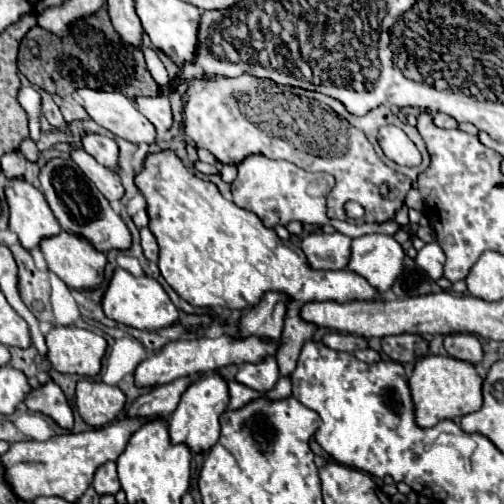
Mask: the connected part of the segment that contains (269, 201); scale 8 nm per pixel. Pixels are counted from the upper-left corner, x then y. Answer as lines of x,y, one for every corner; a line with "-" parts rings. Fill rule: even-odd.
250,156
238,164
238,178
232,182
234,202
254,212
264,226
286,226
292,220
302,224
326,224
326,196
334,188
334,178
322,172
306,172
286,160

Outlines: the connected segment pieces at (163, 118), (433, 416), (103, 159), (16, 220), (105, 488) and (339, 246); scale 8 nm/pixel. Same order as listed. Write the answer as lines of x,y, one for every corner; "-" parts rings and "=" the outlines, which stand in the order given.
154,96
154,98
138,98
136,100
138,110
158,128
158,130
170,130
172,126
172,110
168,96
=
426,356
420,358
414,366
414,372
408,380
416,424
420,428
430,428
440,420
456,420
470,412
476,412
482,406
482,378
476,368
468,362
458,362
450,356
=
88,134
82,140
84,150
94,156
102,166
110,170
118,170
118,144
108,138
108,136
98,136
98,134
=
16,178
6,186
6,200
10,206
10,230
26,250
34,250
44,238
62,232
42,192
24,178
=
106,462
104,466
98,468
94,482
92,482
94,490
98,492
98,496
104,494
116,494
120,490
120,482
118,482
118,474
116,474
116,464
114,462
=
316,232
306,236
300,248
304,250
310,266
322,270
342,270
348,266
350,260
350,242
352,238
340,232
334,234

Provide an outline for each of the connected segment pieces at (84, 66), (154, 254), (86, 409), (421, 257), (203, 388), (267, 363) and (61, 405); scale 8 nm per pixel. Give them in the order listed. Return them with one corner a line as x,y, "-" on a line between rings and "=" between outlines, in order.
104,8
86,20
78,20
68,38
58,38
48,30
34,26
20,42
18,70
28,78
30,84
62,98
74,94
78,88
104,92
118,90
130,100
136,100
138,96
160,94
160,88
144,62
144,54
134,50
134,46
126,46
126,42
118,38
=
142,228
140,230
140,236
142,236
142,248
144,248
144,256
152,262
158,260
158,242
154,238
154,234
150,232
150,228
=
80,380
76,386
76,410
94,428
112,424
124,410
126,396
118,386
=
436,242
426,244
422,250
418,250
418,256
416,256
418,266
420,266
420,268
424,268
432,280
442,278
444,260
446,260
446,256
444,256
442,248
440,248
=
204,374
202,378
198,378
198,382
192,382
188,386
188,390
182,394
178,408
172,412
172,416
168,420
170,442
186,444
190,448
190,452
194,452
194,454
208,454
208,450
214,446
214,442
218,442
218,434
220,434
218,418
226,410
228,400
230,400
228,384
218,374
=
264,356
262,362
256,364
244,364
238,374
236,380
256,392
268,392
274,388
274,384
280,378
280,370
276,364
274,356
=
52,380
46,386
42,386
38,390
32,390
26,396
24,402
26,402
30,412
40,412
40,414
52,418
60,428
72,430
72,426
74,426
72,408
66,402
64,392
60,390
60,386
54,384

